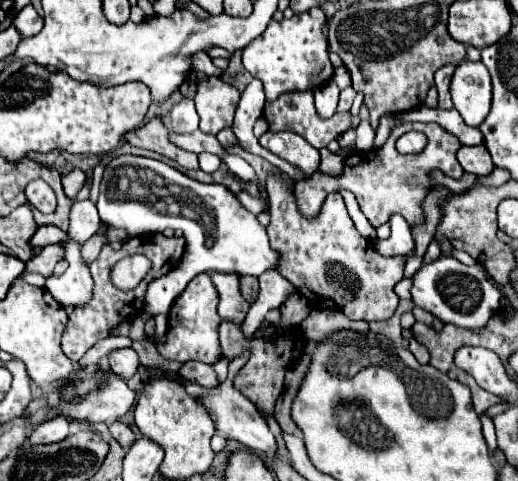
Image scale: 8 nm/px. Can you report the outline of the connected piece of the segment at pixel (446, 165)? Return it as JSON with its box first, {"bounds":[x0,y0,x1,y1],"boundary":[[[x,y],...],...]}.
{"bounds":[294,123,464,227],"boundary":[[[404,123],[398,129],[394,129],[390,135],[404,135],[408,131],[420,131],[428,137],[428,143],[424,151],[418,155],[402,155],[396,151],[396,141],[398,139],[388,139],[382,147],[372,149],[372,151],[354,151],[346,157],[344,161],[344,171],[340,175],[328,175],[322,171],[316,171],[310,179],[306,181],[296,181],[294,185],[294,197],[298,203],[298,209],[306,219],[314,219],[318,211],[322,209],[322,203],[328,193],[334,193],[338,189],[348,189],[356,195],[362,213],[368,217],[368,221],[374,227],[384,225],[392,213],[400,213],[406,217],[410,225],[422,223],[424,215],[420,209],[420,203],[424,201],[426,191],[432,187],[428,173],[432,169],[444,171],[448,177],[462,177],[464,169],[456,159],[456,151],[462,147],[460,139],[446,129],[442,129],[438,123]]]}

